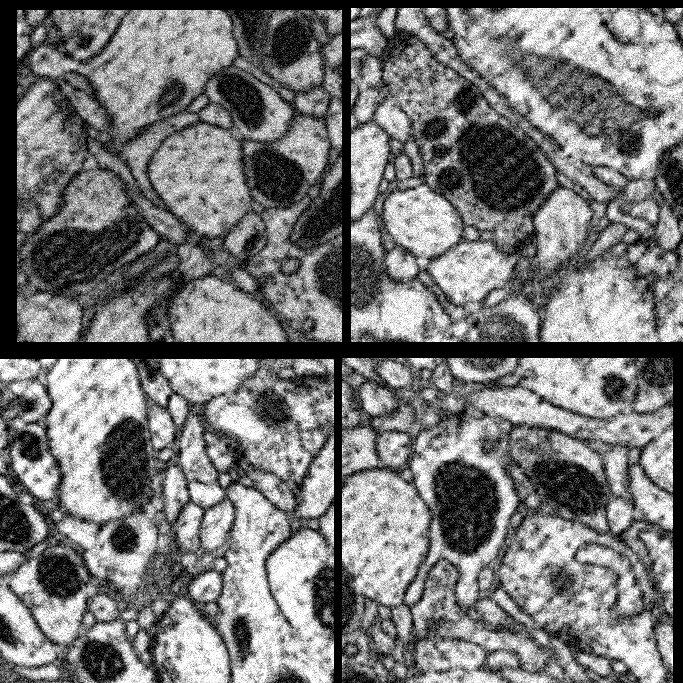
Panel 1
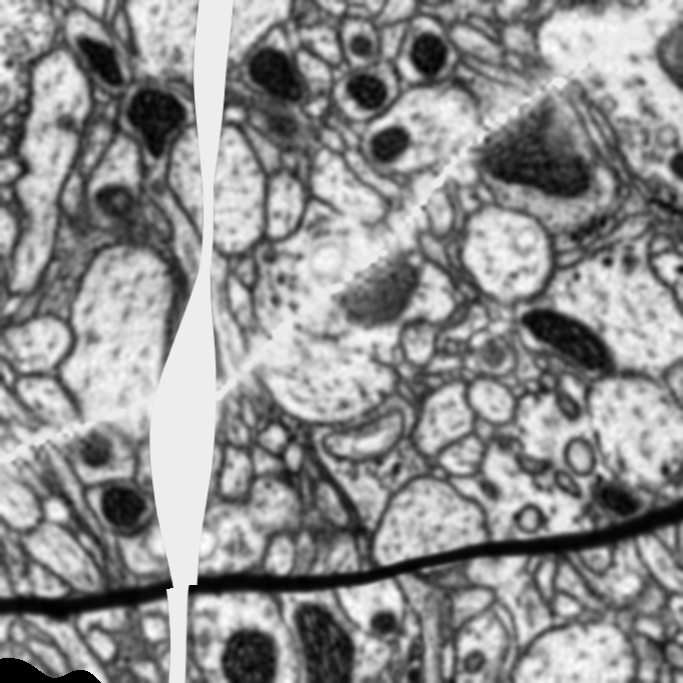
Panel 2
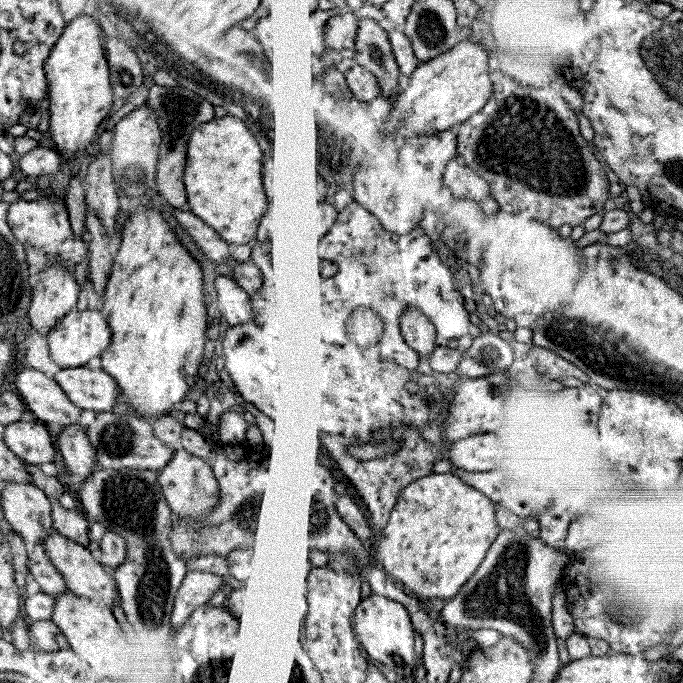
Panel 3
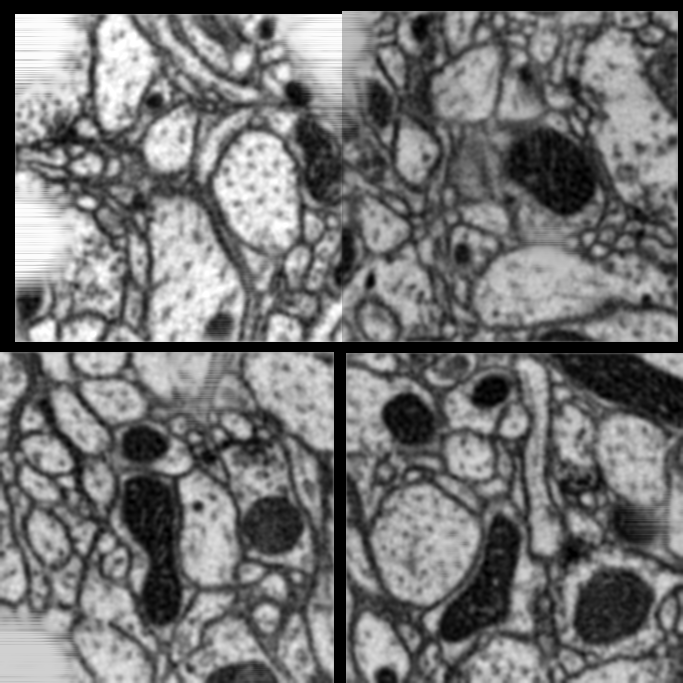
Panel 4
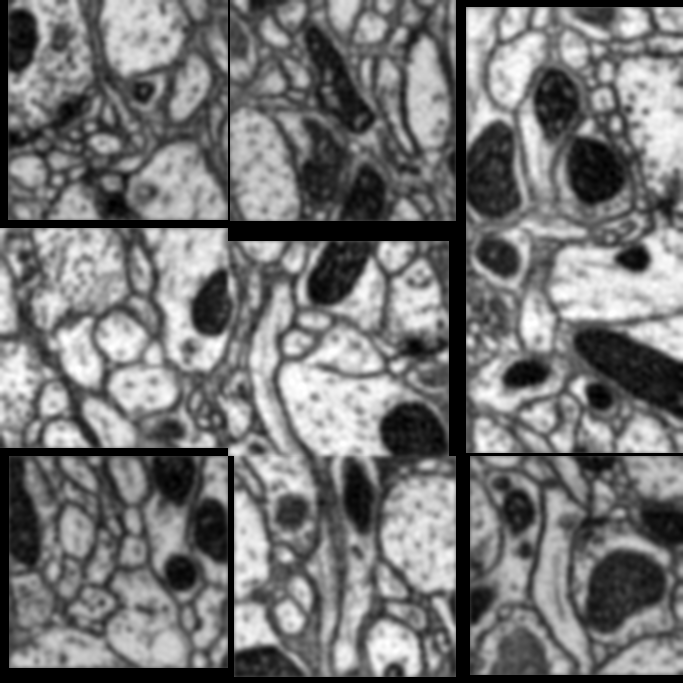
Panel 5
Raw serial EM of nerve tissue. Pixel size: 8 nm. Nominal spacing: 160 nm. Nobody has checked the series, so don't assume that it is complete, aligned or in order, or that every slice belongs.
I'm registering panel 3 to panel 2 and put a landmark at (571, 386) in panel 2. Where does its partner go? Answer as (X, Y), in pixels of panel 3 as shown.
(572, 380)

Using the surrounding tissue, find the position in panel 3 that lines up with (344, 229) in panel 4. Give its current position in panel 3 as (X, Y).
(375, 225)

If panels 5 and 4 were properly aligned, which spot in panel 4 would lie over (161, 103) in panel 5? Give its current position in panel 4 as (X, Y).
(168, 124)

